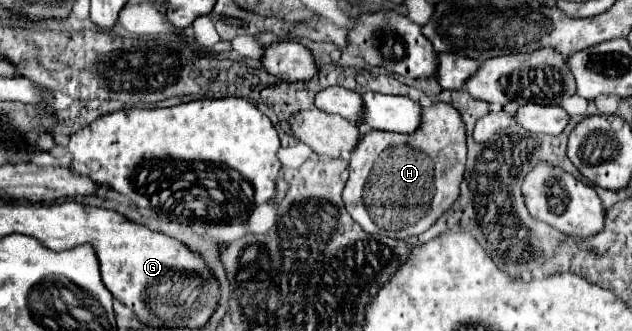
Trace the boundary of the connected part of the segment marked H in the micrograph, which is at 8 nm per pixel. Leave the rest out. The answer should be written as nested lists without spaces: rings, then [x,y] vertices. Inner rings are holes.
[[[451,104],[423,108],[423,120],[411,134],[371,130],[351,152],[349,180],[343,190],[345,208],[369,234],[419,236],[459,198],[465,156],[465,124]]]

